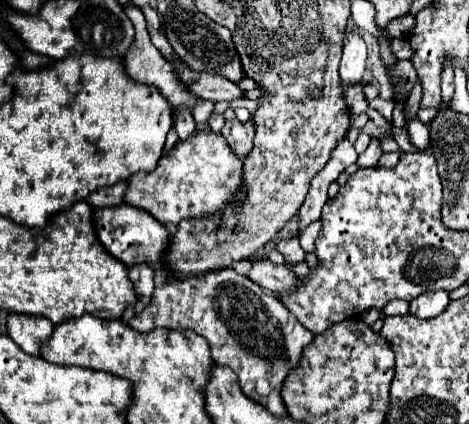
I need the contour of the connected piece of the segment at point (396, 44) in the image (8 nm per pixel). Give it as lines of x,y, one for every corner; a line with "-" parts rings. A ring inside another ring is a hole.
404,37
394,38
391,41
391,49
398,59
410,60
413,54
409,42

